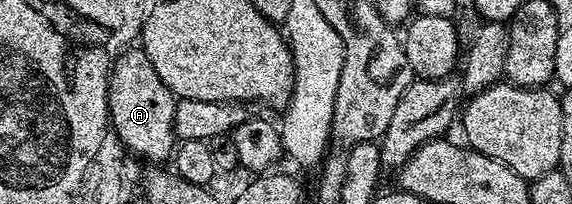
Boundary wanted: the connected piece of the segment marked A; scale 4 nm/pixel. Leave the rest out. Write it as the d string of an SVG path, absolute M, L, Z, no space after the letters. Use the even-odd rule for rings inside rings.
M140 47L125 49L114 58L108 87L110 125L120 141L122 149L134 152L146 161L171 160L176 148L174 135L174 107L176 98L172 90L156 75L152 59Z

